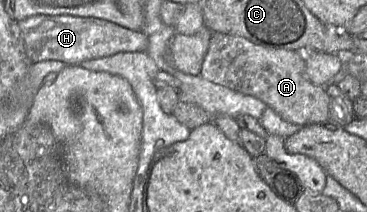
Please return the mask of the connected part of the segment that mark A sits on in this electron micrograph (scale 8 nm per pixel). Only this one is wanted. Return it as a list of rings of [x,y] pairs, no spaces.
[[[213,32],[200,76],[263,101],[282,119],[297,125],[329,121],[329,99],[325,88],[314,85],[305,73],[304,52],[267,48],[246,38]]]

